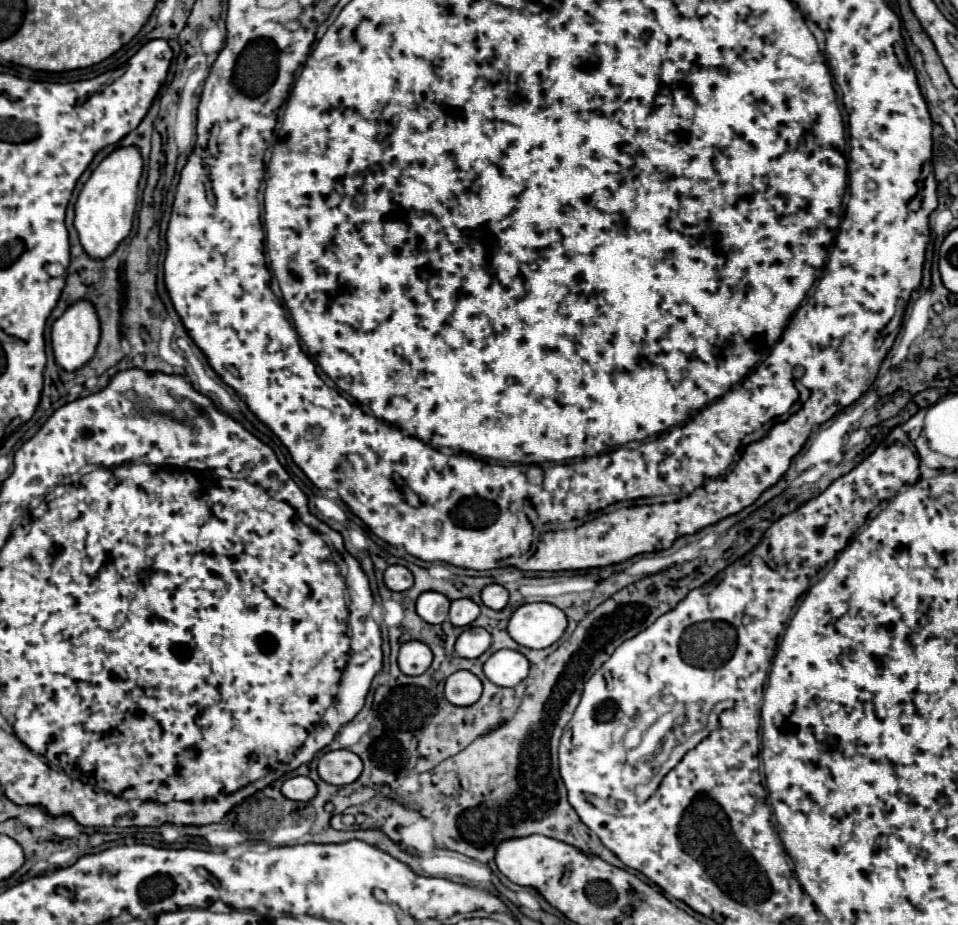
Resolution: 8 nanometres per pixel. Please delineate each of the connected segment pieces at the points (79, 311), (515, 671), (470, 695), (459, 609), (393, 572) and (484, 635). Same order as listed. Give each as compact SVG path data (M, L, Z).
M78 301L70 305L52 325L56 363L64 371L76 371L84 367L92 359L98 339L100 323L94 305L90 305L90 301Z
M500 649L484 663L484 675L498 687L516 687L528 675L528 659L512 649Z
M456 671L446 679L444 695L452 705L472 705L482 695L482 683L470 671Z
M456 599L450 605L448 621L456 627L468 627L480 615L480 607L472 599Z
M390 565L384 571L384 583L390 591L406 591L414 583L412 573L402 565Z
M468 627L462 631L462 635L456 639L456 655L464 659L476 659L480 657L492 643L492 635L482 627Z

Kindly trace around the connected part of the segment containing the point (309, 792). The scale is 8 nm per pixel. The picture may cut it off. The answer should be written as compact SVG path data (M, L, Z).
M290 777L282 783L280 791L292 801L310 801L316 795L316 785L310 777Z

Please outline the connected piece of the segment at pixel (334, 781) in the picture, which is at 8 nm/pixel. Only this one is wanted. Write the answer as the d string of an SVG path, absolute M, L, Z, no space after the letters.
M326 751L318 761L318 775L330 785L348 785L362 773L362 761L352 751Z

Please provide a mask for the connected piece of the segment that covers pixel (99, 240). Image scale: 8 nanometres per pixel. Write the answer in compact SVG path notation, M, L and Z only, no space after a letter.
M134 147L114 149L84 183L74 205L74 227L78 231L82 249L92 259L106 259L124 241L132 229L132 219L138 201L138 181L142 177L142 157Z

